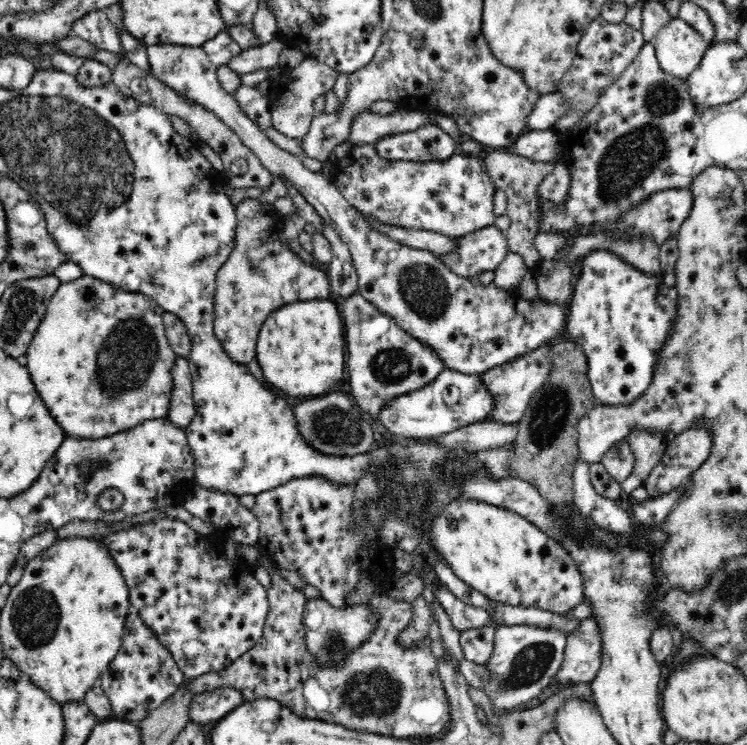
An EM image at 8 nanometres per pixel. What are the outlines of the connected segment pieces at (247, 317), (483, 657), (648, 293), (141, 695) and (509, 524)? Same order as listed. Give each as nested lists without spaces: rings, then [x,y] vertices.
[[[256,199],[235,209],[235,248],[216,278],[213,329],[222,348],[241,365],[256,357],[260,328],[272,312],[284,304],[328,299],[331,294],[325,268],[318,263],[303,262],[291,252],[288,243],[281,244],[274,228],[278,223],[274,218],[276,211],[271,208],[269,213],[264,213]]]
[[[496,626],[490,628],[474,628],[460,634],[463,657],[474,664],[488,664],[494,652],[494,636]]]
[[[590,250],[579,259],[572,298],[568,302],[567,330],[570,340],[581,346],[587,360],[589,384],[597,402],[624,406],[644,396],[660,364],[662,348],[677,322],[678,291],[668,288],[663,277],[652,277],[634,269],[610,250]]]
[[[130,610],[126,616],[120,650],[111,659],[107,670],[99,676],[97,683],[108,697],[114,716],[139,724],[185,681],[184,672],[180,671],[174,655],[160,643],[158,635],[144,623],[140,613]]]
[[[478,500],[450,501],[427,537],[424,548],[431,547],[446,559],[460,580],[488,599],[563,613],[584,598],[584,577],[568,549],[506,508]]]

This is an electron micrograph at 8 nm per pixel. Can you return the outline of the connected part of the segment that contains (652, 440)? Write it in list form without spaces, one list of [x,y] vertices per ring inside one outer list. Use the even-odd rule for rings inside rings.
[[[632,427],[624,440],[630,443],[634,453],[634,468],[626,480],[621,482],[621,489],[629,496],[640,486],[644,486],[645,480],[666,452],[670,431],[656,431],[646,427]]]

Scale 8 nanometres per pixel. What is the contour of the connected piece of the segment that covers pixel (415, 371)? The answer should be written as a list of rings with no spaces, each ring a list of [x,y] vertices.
[[[350,295],[342,304],[341,316],[345,324],[350,394],[352,400],[375,424],[379,423],[384,406],[400,396],[424,389],[447,369],[444,359],[440,359],[440,353],[434,347],[408,334],[394,319],[380,313],[362,295]]]

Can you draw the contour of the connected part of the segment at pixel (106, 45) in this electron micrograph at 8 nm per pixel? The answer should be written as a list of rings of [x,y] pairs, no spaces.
[[[94,9],[73,22],[70,34],[96,44],[103,51],[123,54],[117,30],[102,9]]]

